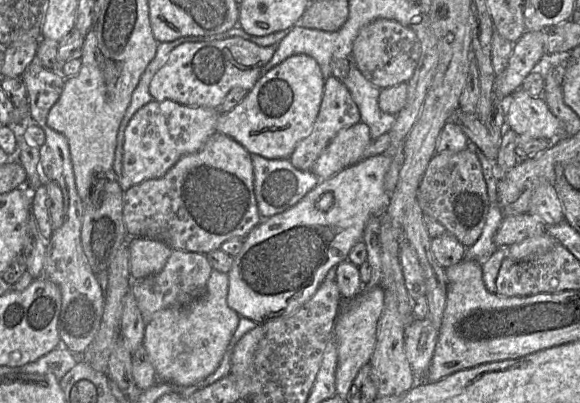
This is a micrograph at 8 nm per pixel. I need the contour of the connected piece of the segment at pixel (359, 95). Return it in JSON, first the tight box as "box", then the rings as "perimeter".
{"box":[342,62,396,140],"perimeter":[[[353,62],[348,76],[342,82],[359,109],[361,122],[370,128],[371,140],[389,133],[395,124],[396,116],[384,113],[379,108],[381,89],[370,83]]]}

